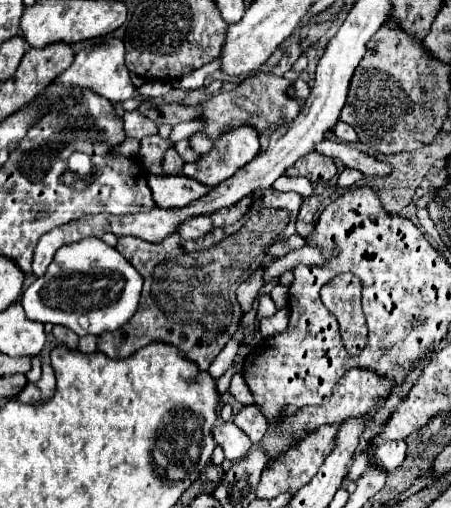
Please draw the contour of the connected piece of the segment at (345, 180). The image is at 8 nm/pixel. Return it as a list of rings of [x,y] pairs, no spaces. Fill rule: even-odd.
[[[344,169],[340,175],[338,175],[338,185],[340,187],[350,187],[350,185],[354,185],[356,181],[360,181],[364,175],[358,171],[358,169]]]

